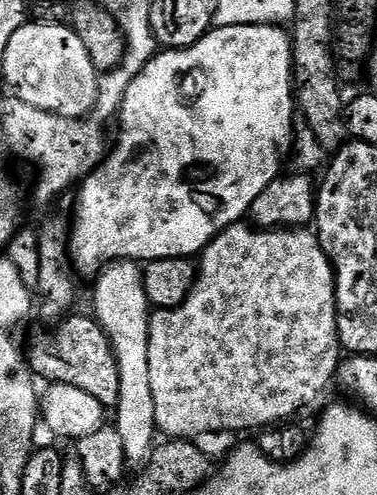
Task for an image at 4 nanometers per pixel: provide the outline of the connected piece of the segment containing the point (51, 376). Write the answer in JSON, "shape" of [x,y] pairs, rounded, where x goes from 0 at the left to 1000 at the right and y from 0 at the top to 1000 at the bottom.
{"shape":[[[180,638],[149,659],[151,673],[98,673],[72,703],[77,743],[119,774],[210,782],[231,798],[252,798],[281,822],[308,820],[316,806],[316,741],[289,681],[244,638]]]}

